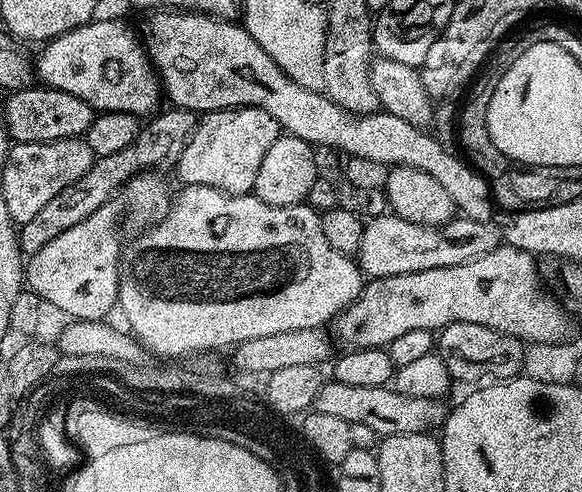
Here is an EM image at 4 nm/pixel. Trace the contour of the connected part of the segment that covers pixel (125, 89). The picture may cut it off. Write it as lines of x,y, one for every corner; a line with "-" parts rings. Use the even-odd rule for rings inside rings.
92,19
42,45
43,69
39,76
43,80
40,81
46,87
70,92
99,112
131,112
138,117
143,112
154,113
159,96
161,100
161,85
142,39
136,29
134,32
119,20
99,19

